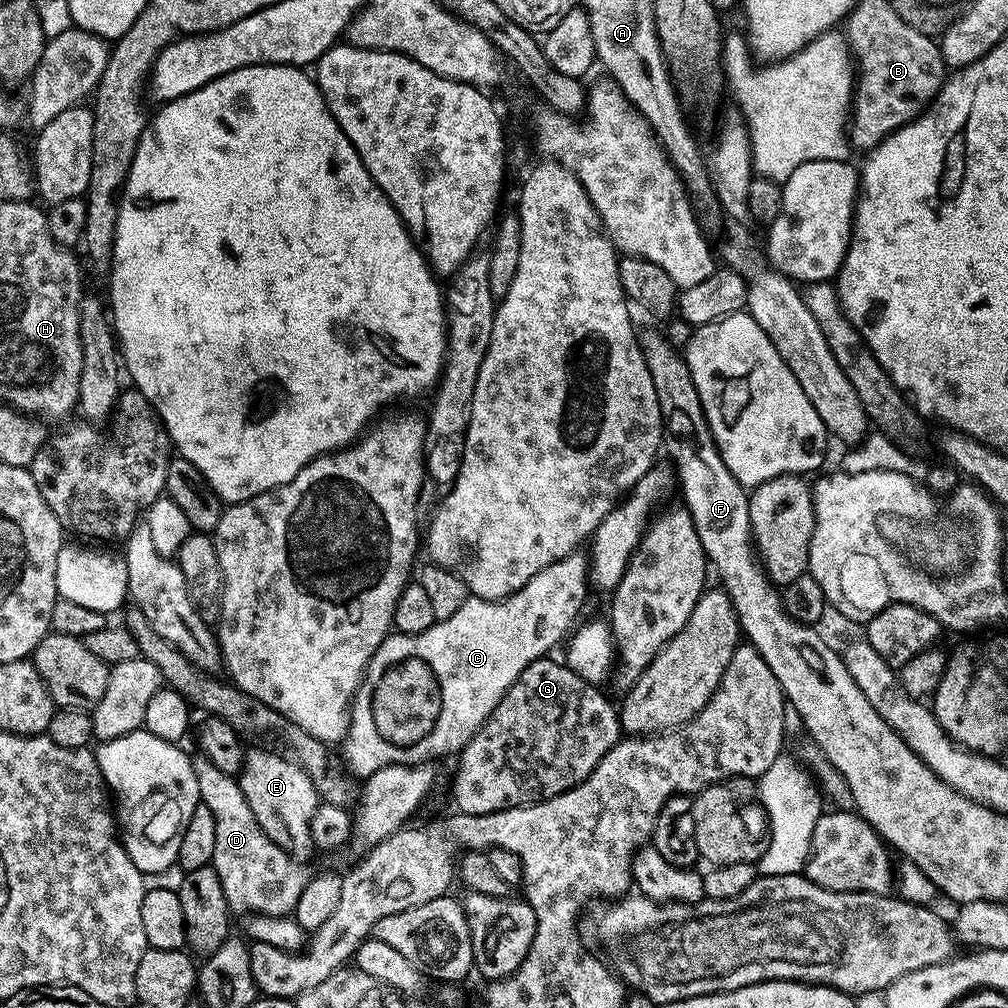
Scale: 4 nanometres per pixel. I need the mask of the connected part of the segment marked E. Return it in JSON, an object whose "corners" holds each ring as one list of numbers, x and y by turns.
{"corners":[[256,749,245,751,244,770,238,779,240,793,246,798,258,826,272,841,297,862,308,862,314,847,311,840,311,819,318,805,316,787,310,782,306,770,293,762,287,755,275,756,275,751]]}

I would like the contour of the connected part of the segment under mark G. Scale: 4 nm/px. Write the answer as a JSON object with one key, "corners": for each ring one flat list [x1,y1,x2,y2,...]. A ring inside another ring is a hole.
{"corners":[[545,658,530,662,530,666,526,666,526,670,522,670,522,674,514,682,514,686,510,686,510,690,506,690,502,702,498,702,498,706,490,714,490,718,486,718,486,722,474,734,474,738,470,738,470,742,466,742,466,746,460,749,458,753,460,765,457,766,456,777,452,780,452,796,456,799,455,811,457,813,466,816,490,814,503,808,519,808,525,804,536,804,539,800,549,800,551,796,557,796,581,784,592,773,594,766,598,766,598,762,602,762,604,755,622,738,620,714,617,705,615,703,612,705,600,693,601,689,597,685,586,682,576,671,568,667,567,663,560,661,559,664,558,661,552,659]]}

